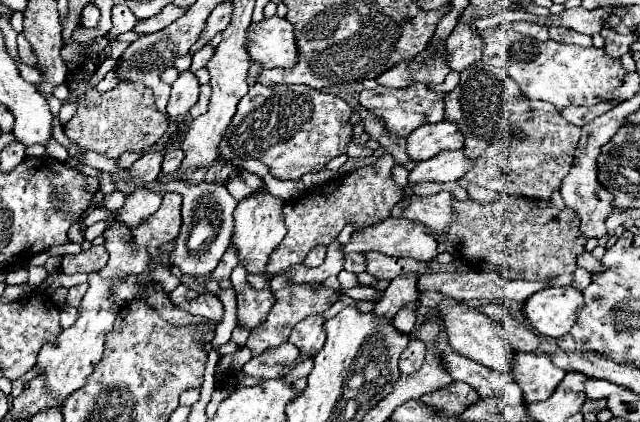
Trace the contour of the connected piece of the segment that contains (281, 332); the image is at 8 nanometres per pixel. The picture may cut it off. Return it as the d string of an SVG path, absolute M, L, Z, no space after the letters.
M300 283L300 285L286 285L284 289L274 291L276 303L274 303L274 307L272 307L272 311L268 315L268 323L264 327L260 327L260 329L250 333L250 337L246 341L246 347L252 351L252 355L260 355L260 353L264 353L270 347L278 347L278 345L286 343L288 337L290 337L290 331L292 331L292 327L296 323L300 323L302 319L312 317L312 315L322 315L328 307L332 307L338 301L338 297L340 295L336 291L332 291L332 289L324 287L324 285L320 285L318 291L314 291L310 285L304 285L304 283Z

